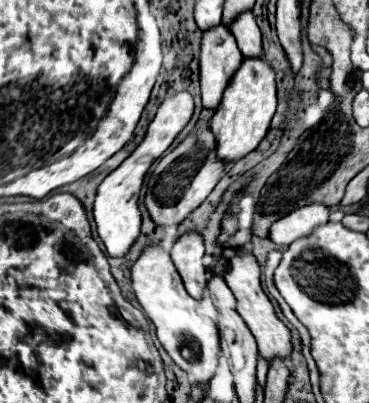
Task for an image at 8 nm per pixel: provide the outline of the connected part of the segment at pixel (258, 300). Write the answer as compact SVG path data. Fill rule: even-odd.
M242 250L236 258L230 260L230 268L224 274L224 280L228 284L228 288L232 290L232 294L236 296L238 302L238 314L242 316L242 320L246 322L246 326L250 328L252 336L258 342L258 354L260 358L264 358L268 364L274 358L282 358L288 362L290 354L292 354L292 338L290 338L290 330L284 326L282 320L278 320L268 296L264 294L262 286L260 286L260 266L256 262L256 258L252 256L252 252Z

